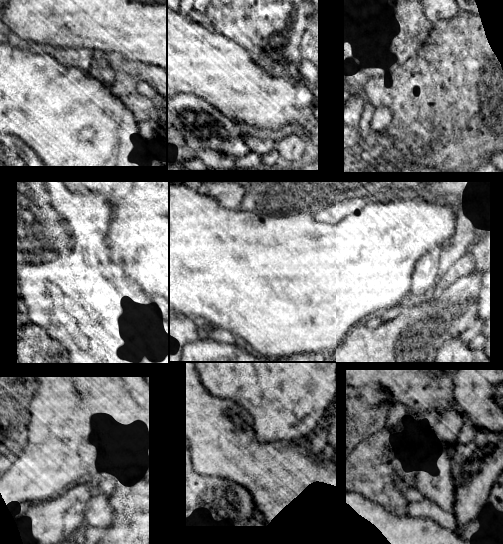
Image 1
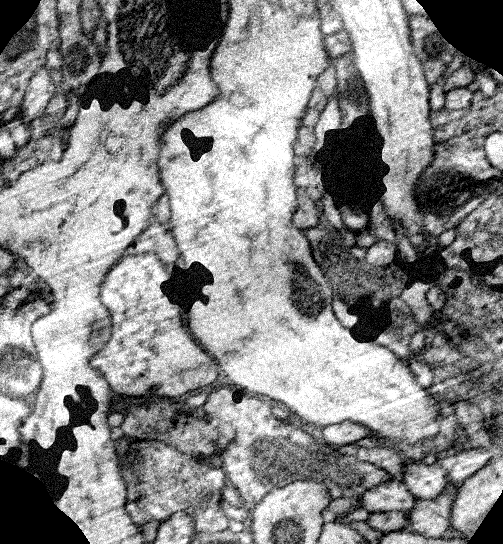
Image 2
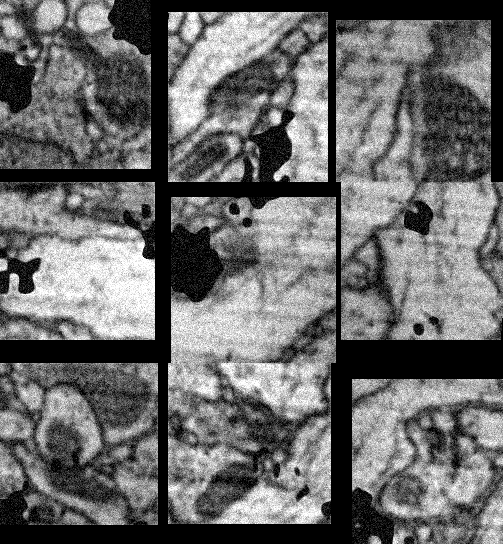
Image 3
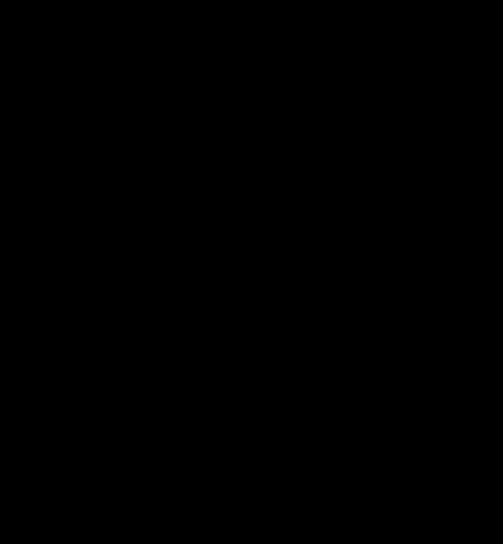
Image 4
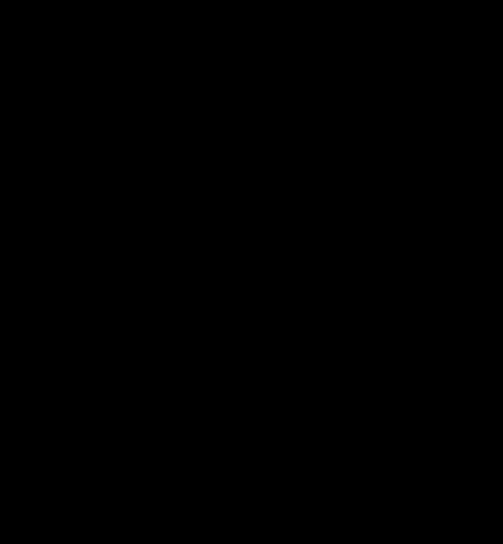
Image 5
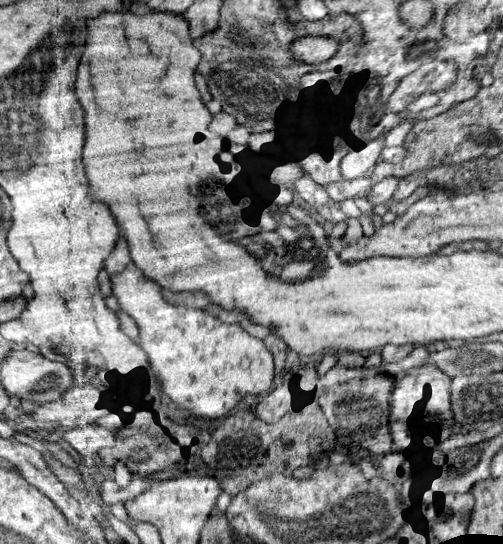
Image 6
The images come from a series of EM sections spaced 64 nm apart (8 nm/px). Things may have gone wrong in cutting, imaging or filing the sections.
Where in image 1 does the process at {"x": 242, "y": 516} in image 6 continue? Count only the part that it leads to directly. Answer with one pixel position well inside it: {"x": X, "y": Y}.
{"x": 371, "y": 470}

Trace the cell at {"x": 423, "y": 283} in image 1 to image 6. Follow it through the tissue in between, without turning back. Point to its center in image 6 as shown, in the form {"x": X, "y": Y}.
{"x": 392, "y": 353}

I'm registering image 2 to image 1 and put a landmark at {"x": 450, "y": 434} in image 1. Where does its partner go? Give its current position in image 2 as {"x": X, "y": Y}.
{"x": 223, "y": 514}

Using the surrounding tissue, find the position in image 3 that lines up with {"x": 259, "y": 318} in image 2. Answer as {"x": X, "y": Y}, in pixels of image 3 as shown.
{"x": 221, "y": 321}

